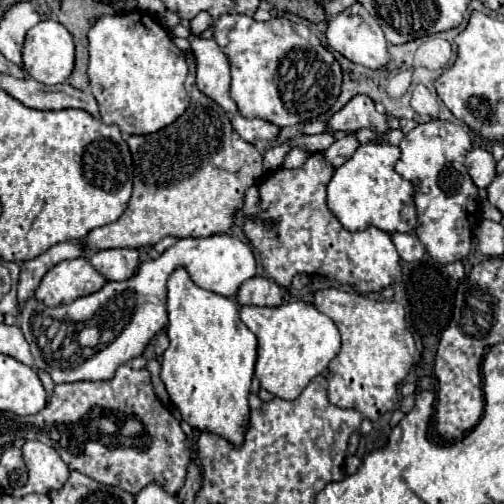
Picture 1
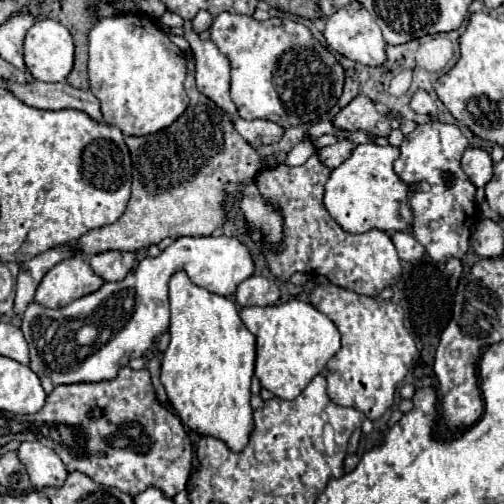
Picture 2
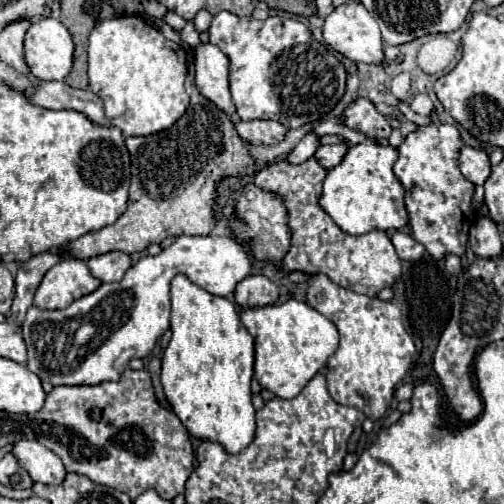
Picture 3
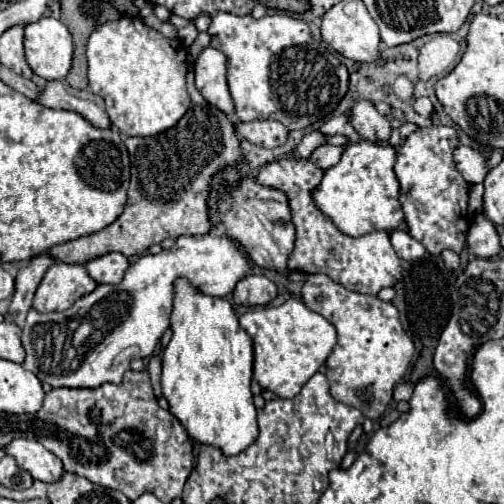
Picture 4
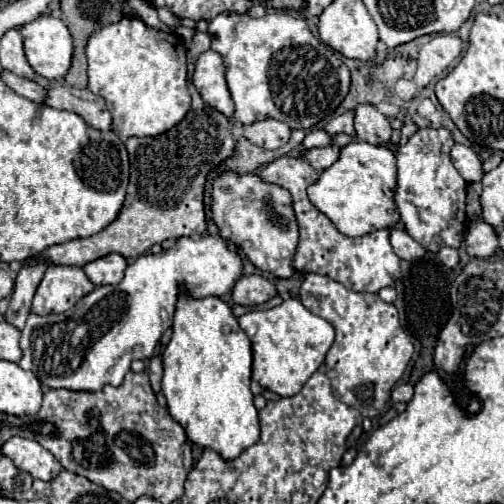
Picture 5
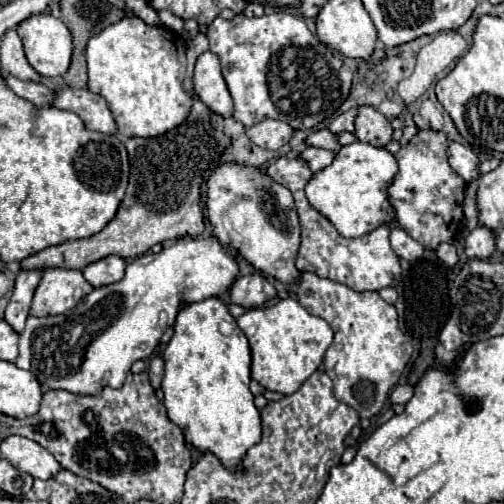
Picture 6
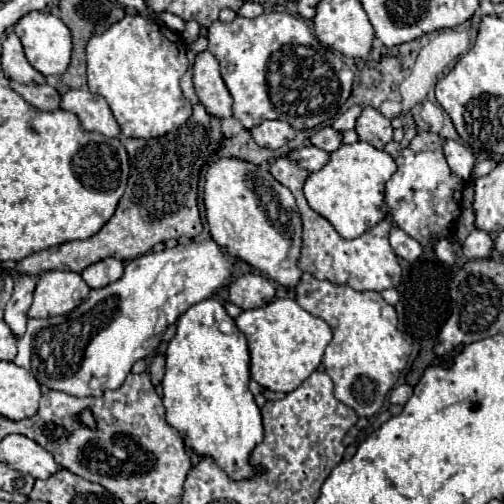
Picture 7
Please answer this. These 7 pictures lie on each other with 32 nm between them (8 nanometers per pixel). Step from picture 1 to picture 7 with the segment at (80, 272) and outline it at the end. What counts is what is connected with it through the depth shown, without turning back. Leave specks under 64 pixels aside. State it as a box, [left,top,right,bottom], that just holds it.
[28,270,90,318]

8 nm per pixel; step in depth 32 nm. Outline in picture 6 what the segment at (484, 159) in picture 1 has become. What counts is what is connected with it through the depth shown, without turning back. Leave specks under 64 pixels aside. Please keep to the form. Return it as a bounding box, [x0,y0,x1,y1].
[448,142,480,180]

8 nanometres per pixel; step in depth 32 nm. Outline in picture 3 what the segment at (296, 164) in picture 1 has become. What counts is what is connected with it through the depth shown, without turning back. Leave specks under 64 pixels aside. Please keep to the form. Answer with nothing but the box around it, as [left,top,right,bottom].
[288,134,320,164]

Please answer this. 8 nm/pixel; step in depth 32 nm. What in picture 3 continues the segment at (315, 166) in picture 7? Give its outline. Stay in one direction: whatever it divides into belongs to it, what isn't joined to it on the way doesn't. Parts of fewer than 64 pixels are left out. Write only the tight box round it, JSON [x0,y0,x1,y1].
[316,142,350,170]

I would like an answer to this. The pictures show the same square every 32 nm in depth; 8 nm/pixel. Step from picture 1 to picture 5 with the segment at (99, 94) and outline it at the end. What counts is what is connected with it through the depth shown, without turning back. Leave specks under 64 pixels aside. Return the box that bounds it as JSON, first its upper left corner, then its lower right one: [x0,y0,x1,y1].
[86,16,190,140]

